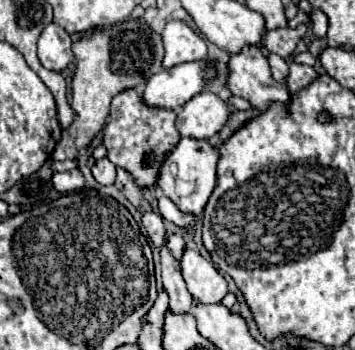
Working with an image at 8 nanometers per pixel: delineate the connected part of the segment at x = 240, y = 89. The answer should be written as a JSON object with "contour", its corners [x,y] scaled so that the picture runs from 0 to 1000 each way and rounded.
{"contour":[[[687,129],[676,151],[648,157],[637,249],[654,271],[704,289],[732,317],[772,289],[817,289],[811,254],[766,226],[761,186],[721,129]]]}

